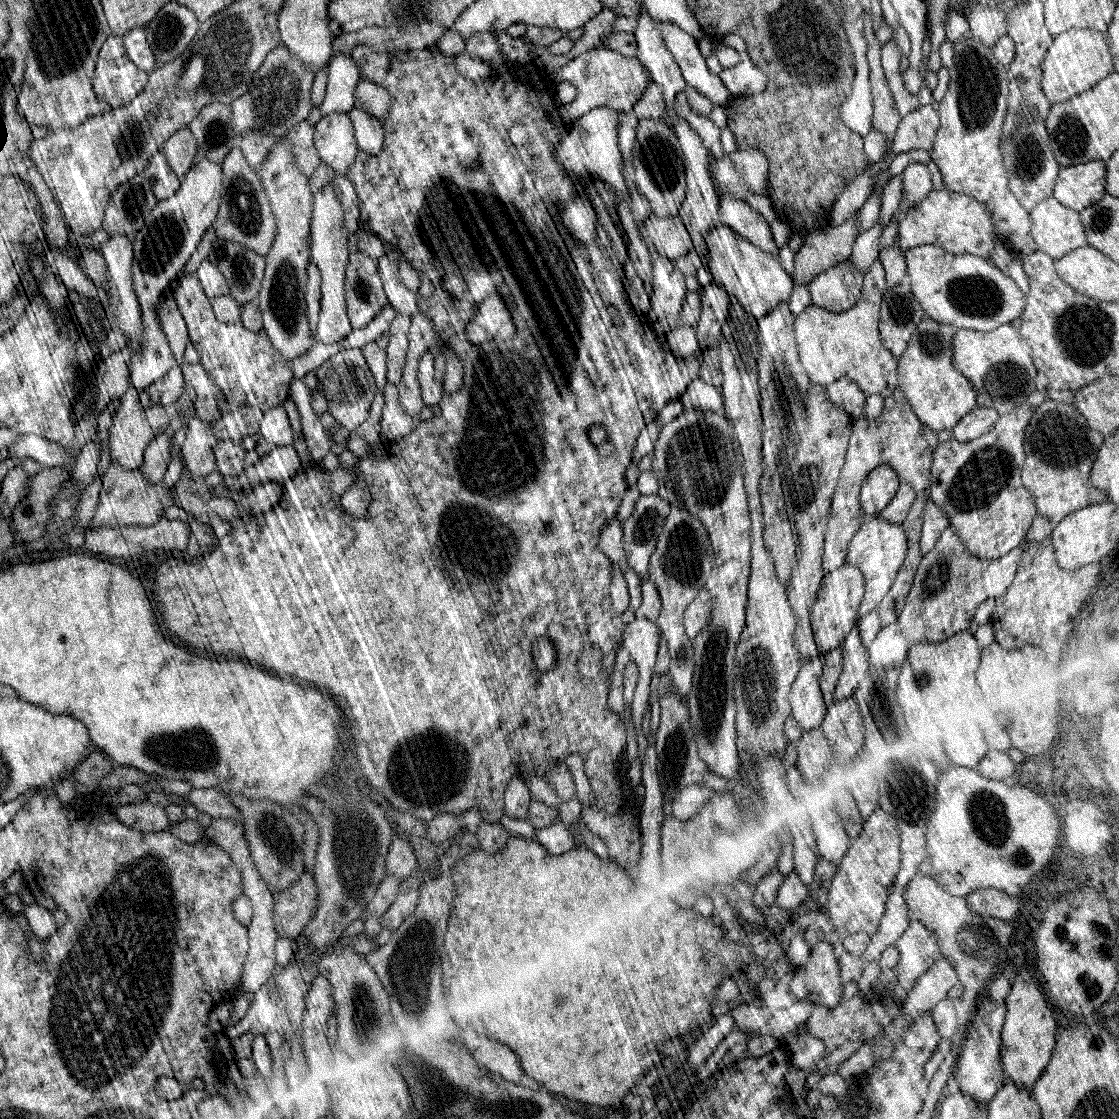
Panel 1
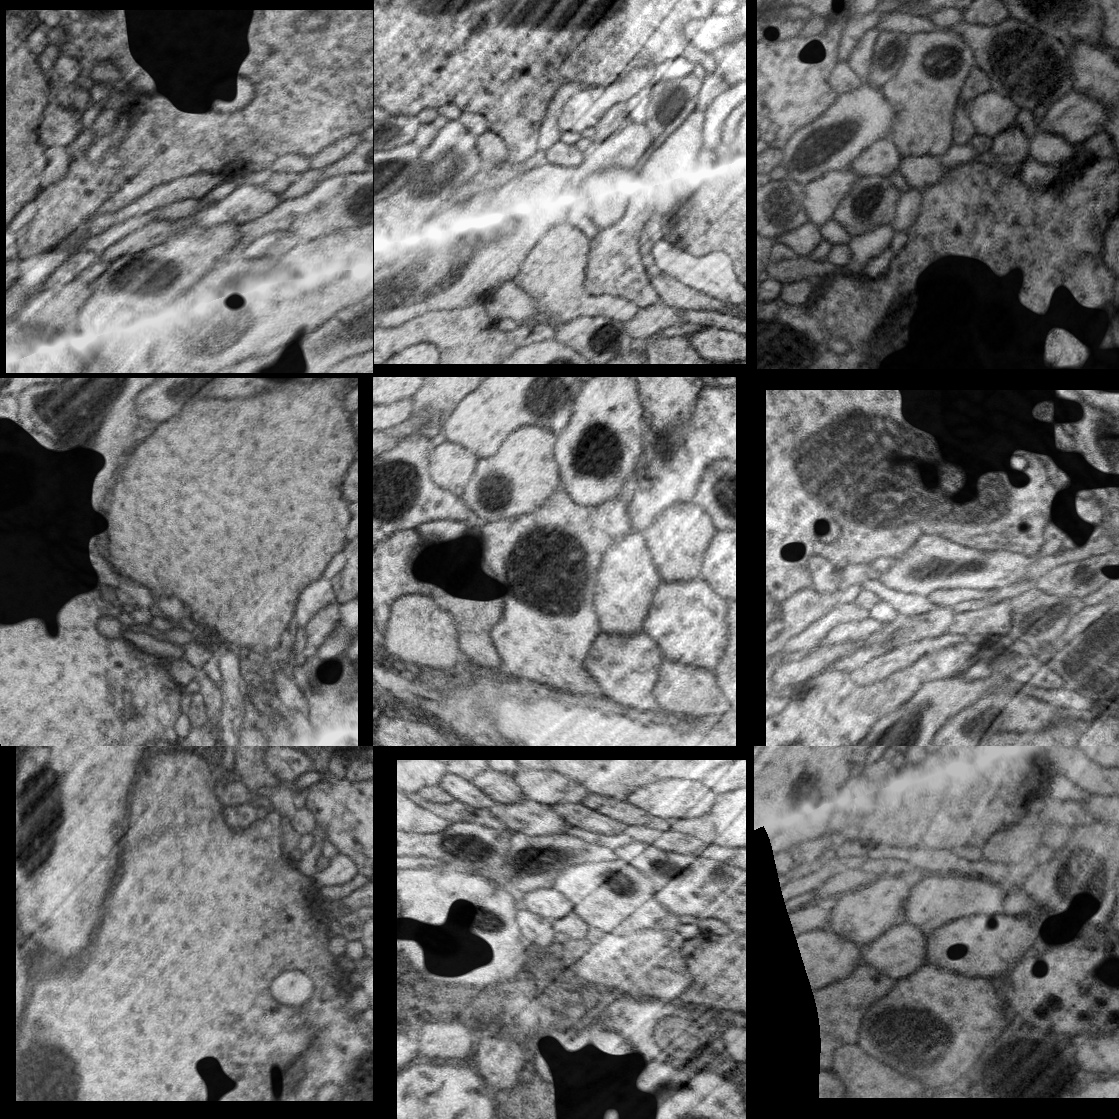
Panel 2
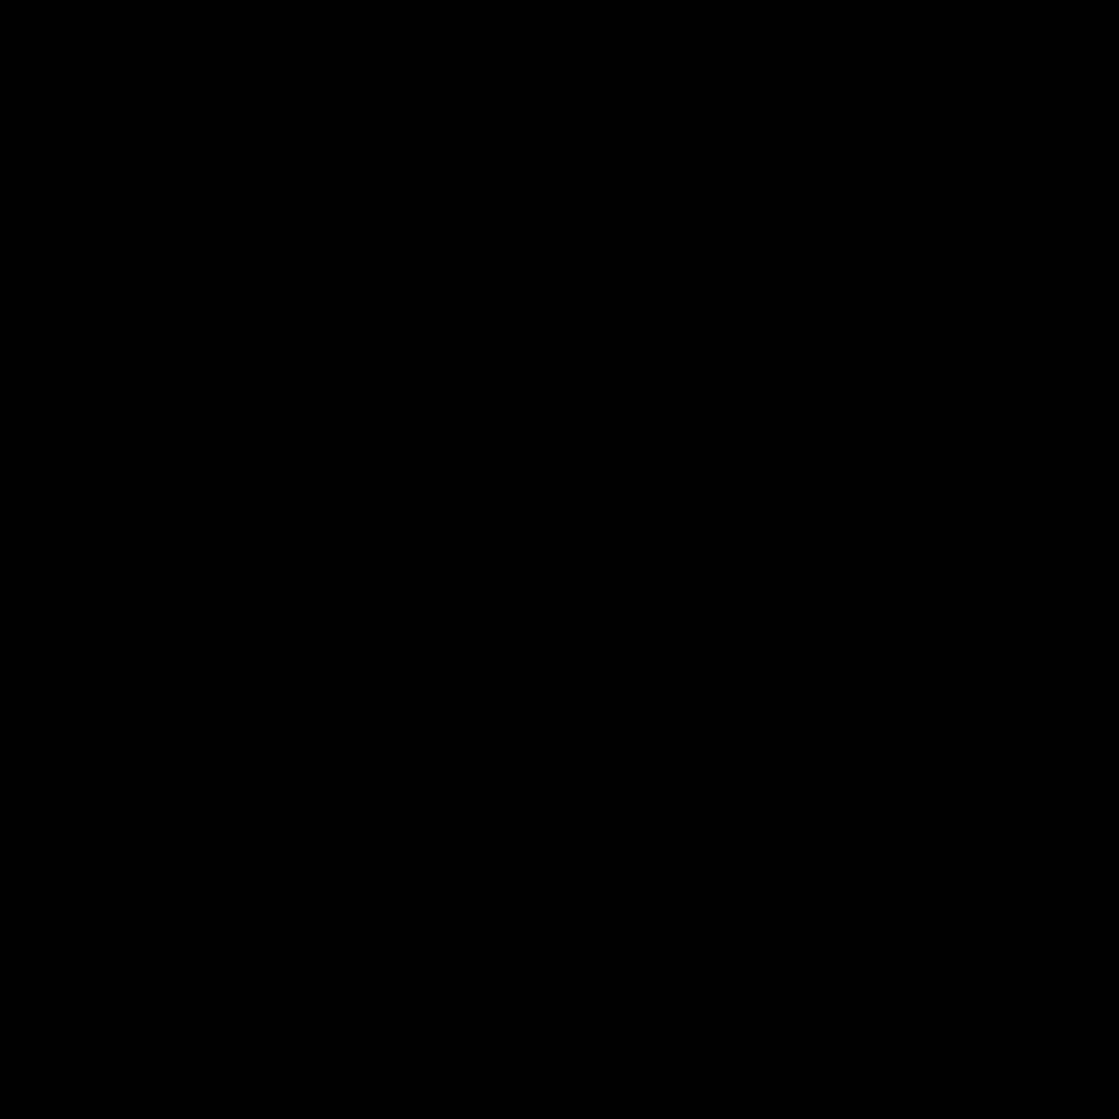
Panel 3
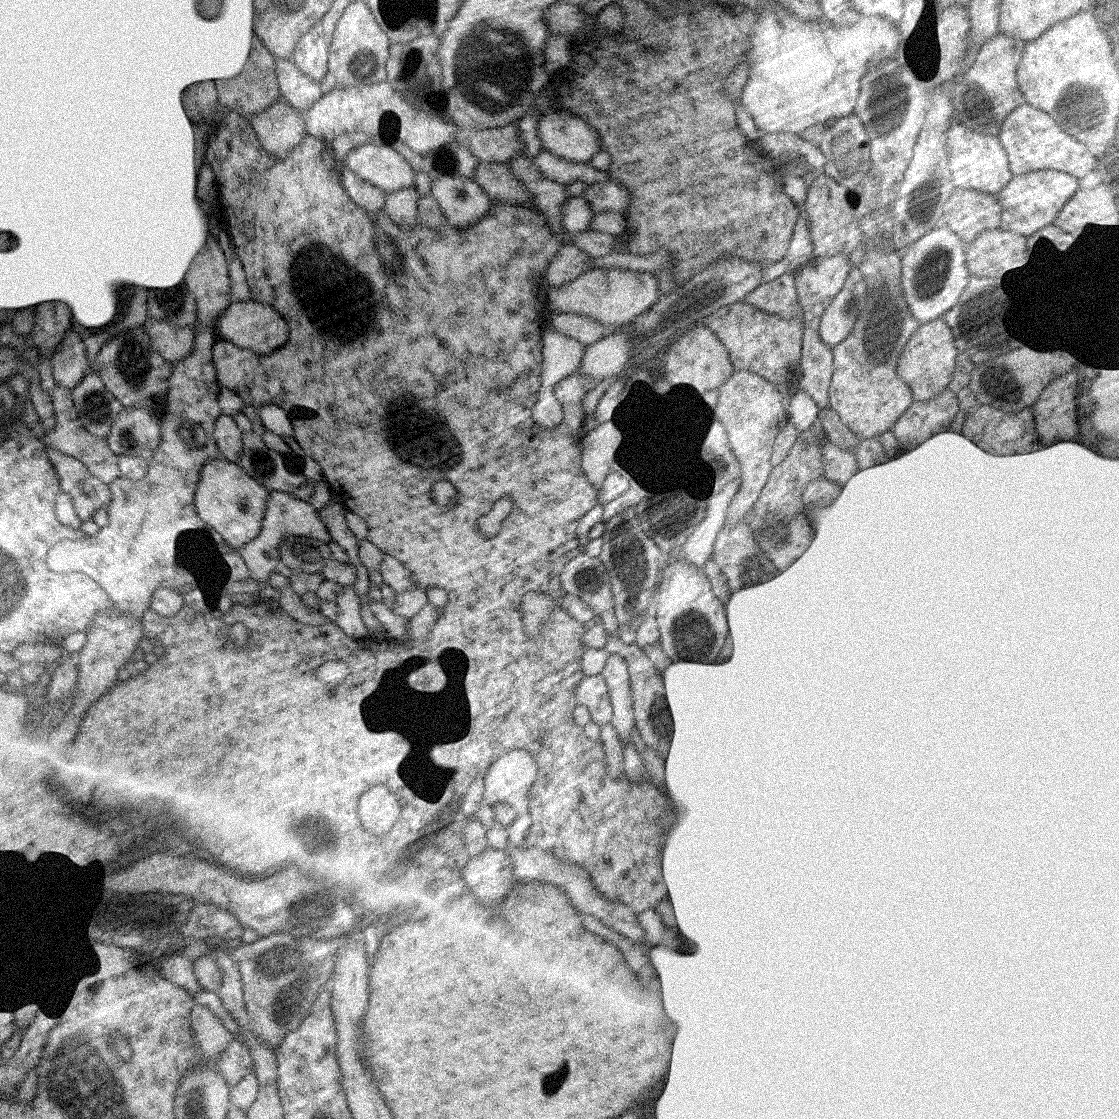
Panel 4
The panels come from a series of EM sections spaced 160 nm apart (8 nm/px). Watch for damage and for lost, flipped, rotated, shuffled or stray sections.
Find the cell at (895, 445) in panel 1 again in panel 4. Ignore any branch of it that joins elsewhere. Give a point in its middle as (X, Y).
(779, 521)

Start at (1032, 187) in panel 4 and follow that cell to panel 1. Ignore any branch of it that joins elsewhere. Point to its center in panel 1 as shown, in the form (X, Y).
(1118, 227)

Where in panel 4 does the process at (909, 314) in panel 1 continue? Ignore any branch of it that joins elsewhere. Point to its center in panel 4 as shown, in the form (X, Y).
(841, 315)

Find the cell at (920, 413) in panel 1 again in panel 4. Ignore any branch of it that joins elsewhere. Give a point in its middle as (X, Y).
(865, 387)

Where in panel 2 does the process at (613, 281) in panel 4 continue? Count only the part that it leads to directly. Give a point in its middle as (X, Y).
(669, 104)

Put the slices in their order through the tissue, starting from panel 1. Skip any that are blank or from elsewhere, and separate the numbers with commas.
1, 2, 4

